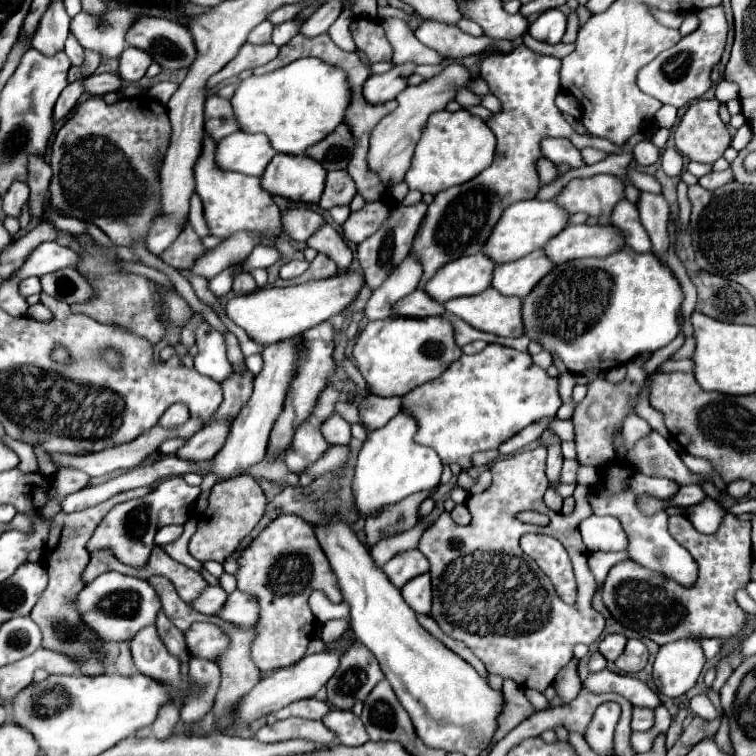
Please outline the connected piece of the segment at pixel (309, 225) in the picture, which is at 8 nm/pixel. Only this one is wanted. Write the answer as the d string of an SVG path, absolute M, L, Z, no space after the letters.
M305 208L289 210L287 214L283 214L283 230L289 232L289 236L297 242L307 242L309 236L313 236L323 224L325 220L321 214Z

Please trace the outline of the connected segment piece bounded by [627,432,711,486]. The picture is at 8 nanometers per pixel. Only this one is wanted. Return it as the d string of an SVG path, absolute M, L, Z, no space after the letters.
M651 432L649 436L641 438L635 448L629 452L629 464L633 470L645 474L645 476L657 476L657 478L669 478L673 482L679 482L679 486L703 486L705 482L711 482L705 474L691 472L679 458L679 454L673 450L673 446L657 432Z

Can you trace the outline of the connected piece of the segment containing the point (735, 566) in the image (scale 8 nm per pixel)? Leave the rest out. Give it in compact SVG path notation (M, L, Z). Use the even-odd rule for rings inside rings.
M725 514L715 534L701 534L689 518L675 516L669 518L669 532L697 562L697 582L693 586L681 586L679 582L643 568L633 560L623 560L609 570L603 582L603 604L615 620L637 630L641 636L651 638L659 646L679 638L743 638L747 634L749 616L737 604L735 592L745 588L751 580L751 522Z

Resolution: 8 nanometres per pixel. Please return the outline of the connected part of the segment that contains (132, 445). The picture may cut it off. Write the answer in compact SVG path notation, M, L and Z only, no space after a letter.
M189 418L187 424L183 428L177 428L177 430L161 430L159 426L147 430L145 434L141 434L139 438L127 442L127 444L121 444L121 446L113 446L113 448L107 448L107 450L101 450L101 452L87 452L87 454L61 454L61 452L53 452L49 454L51 462L55 464L55 468L69 468L69 470L81 470L89 476L107 476L111 474L113 470L131 470L131 468L137 468L141 466L149 456L153 456L157 450L159 450L159 444L169 440L169 438L191 438L191 434L195 434L199 430L199 420L195 418Z

